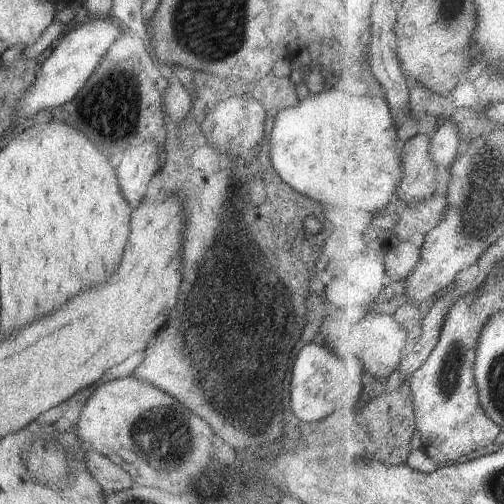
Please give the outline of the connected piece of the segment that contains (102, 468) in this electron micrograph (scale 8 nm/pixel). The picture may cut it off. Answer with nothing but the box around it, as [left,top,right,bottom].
[84,447,134,492]

